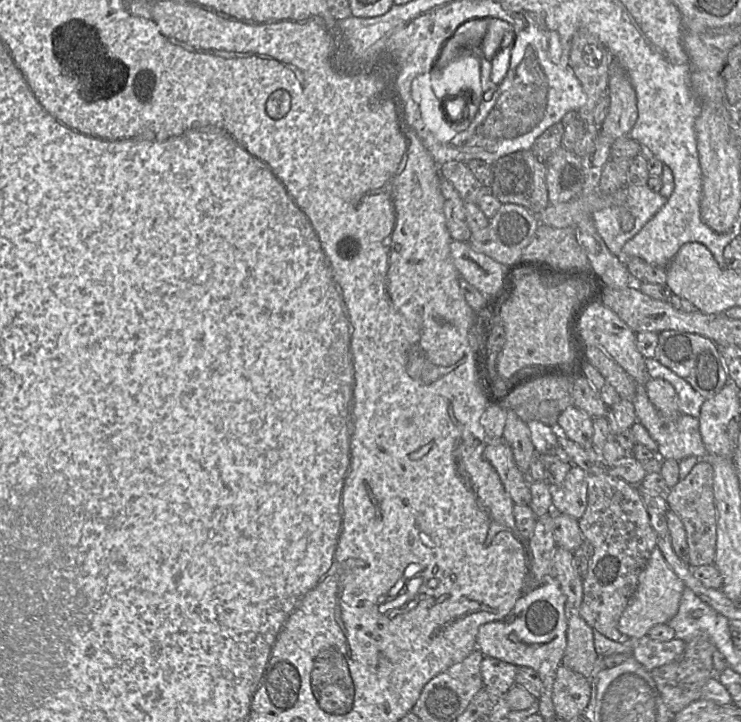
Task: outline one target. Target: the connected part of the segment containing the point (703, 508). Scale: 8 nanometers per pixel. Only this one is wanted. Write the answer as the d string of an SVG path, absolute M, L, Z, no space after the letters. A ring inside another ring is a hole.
M707 459L699 460L689 474L665 493L669 509L681 519L688 544L688 565L696 568L715 561L717 542L716 504L713 493L713 468Z

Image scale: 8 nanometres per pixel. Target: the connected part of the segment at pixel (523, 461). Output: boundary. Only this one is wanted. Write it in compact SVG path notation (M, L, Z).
M506 410L502 439L510 446L518 468L526 474L532 459L538 453L532 443L527 423L512 410Z

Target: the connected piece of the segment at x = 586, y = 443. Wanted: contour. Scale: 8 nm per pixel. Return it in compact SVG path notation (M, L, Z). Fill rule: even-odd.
M573 405L558 418L557 424L571 441L584 449L593 447L593 418Z

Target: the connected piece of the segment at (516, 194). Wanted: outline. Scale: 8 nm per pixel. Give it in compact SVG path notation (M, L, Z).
M520 150L494 161L492 164L492 182L487 191L492 193L502 204L518 204L538 215L549 205L546 183L546 165L538 159L532 150Z

